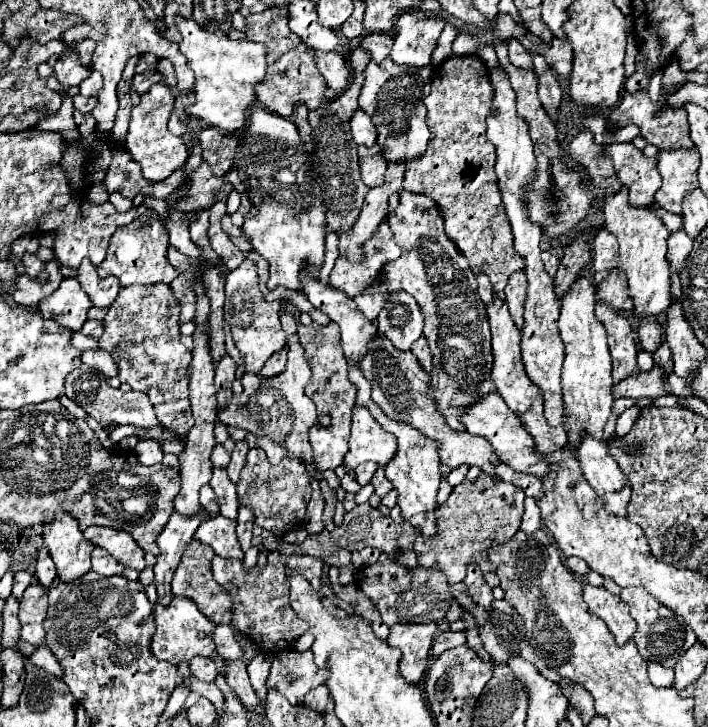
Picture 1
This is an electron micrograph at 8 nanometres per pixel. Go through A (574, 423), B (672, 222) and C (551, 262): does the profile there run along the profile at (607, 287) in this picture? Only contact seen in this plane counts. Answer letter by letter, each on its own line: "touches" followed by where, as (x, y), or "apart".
A: touches (595, 294)
B: apart
C: apart

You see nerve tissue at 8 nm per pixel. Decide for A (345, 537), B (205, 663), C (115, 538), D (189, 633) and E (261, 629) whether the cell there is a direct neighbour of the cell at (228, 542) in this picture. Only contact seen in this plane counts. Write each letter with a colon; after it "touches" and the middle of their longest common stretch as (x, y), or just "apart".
A: apart
B: apart
C: apart
D: apart
E: touches (227, 558)

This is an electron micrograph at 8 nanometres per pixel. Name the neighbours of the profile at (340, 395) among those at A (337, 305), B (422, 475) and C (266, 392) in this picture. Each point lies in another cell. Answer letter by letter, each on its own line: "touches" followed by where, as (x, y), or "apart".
A: touches (340, 339)
B: touches (352, 383)
C: touches (309, 397)

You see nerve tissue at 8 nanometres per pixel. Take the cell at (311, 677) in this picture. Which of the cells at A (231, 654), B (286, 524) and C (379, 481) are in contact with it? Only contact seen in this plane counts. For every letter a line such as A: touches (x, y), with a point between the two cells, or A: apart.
A: apart
B: apart
C: apart

